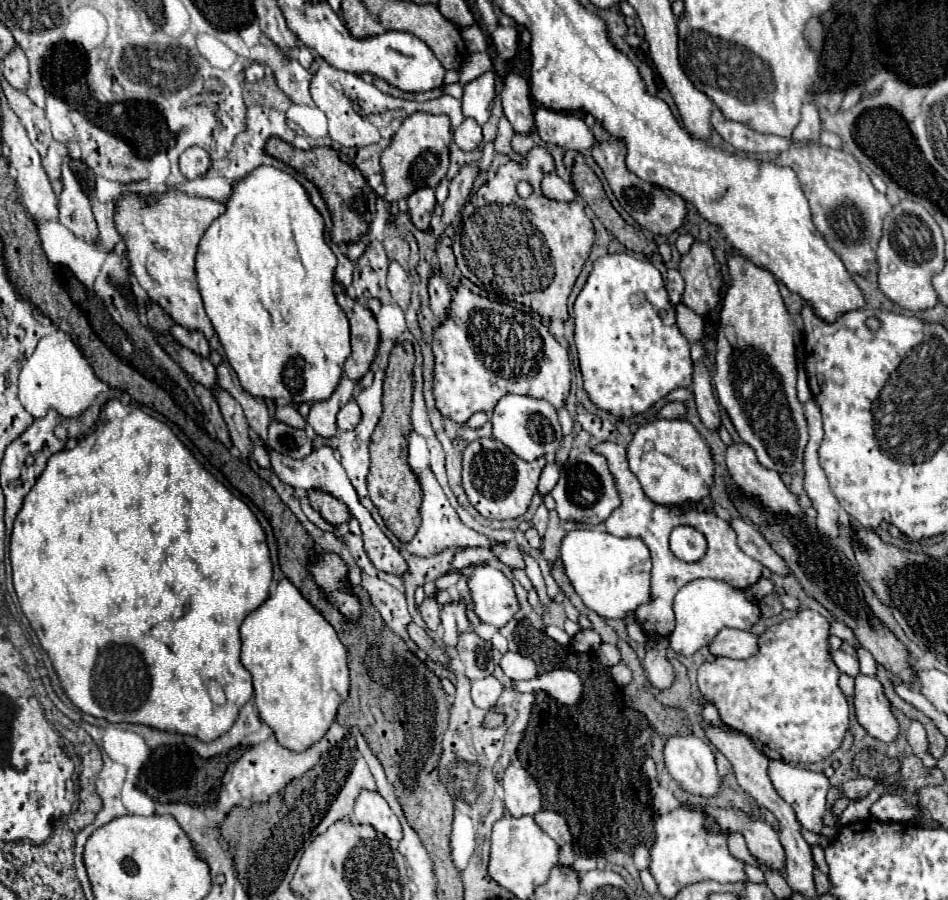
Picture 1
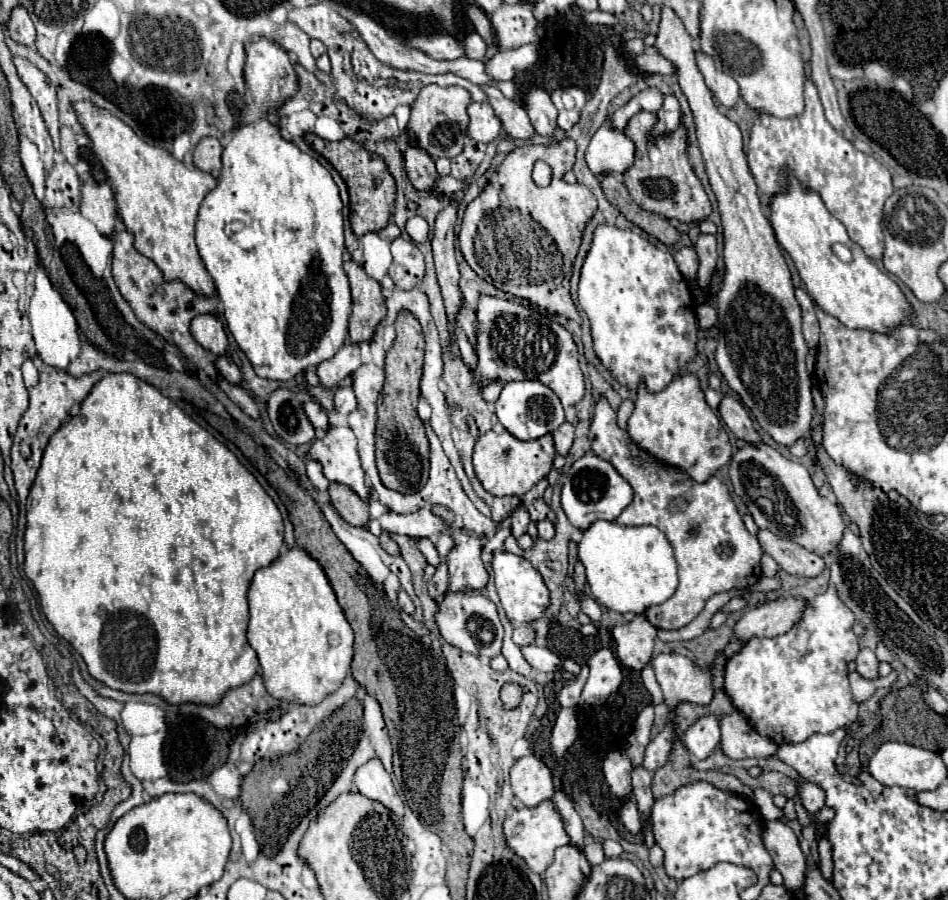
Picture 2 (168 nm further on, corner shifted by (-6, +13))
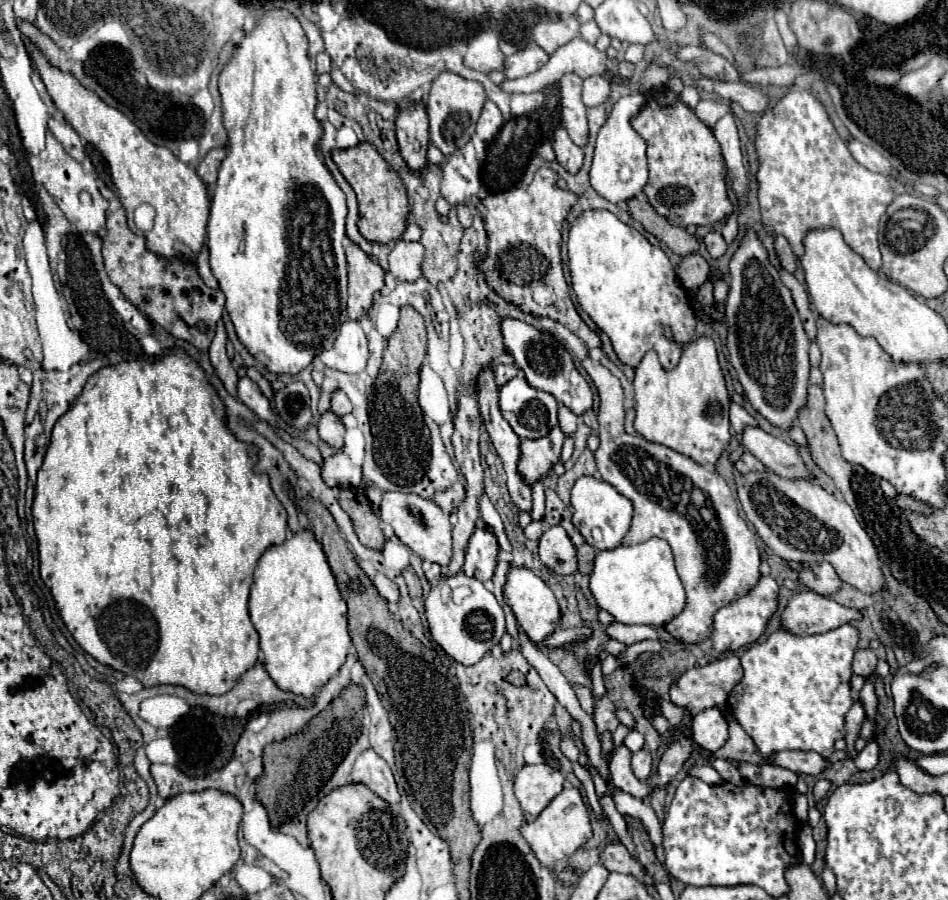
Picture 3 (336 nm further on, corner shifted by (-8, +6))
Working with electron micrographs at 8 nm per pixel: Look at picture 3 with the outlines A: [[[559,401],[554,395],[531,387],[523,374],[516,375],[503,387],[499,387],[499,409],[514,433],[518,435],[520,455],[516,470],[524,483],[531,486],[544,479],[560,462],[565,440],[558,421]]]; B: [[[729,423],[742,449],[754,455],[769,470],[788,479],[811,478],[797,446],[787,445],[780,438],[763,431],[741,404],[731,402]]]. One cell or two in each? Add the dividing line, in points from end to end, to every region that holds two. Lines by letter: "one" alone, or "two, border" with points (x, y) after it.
A: two, border (558, 426), (554, 426), (540, 438), (521, 440)
B: two, border (757, 425), (745, 426), (740, 431), (740, 442)

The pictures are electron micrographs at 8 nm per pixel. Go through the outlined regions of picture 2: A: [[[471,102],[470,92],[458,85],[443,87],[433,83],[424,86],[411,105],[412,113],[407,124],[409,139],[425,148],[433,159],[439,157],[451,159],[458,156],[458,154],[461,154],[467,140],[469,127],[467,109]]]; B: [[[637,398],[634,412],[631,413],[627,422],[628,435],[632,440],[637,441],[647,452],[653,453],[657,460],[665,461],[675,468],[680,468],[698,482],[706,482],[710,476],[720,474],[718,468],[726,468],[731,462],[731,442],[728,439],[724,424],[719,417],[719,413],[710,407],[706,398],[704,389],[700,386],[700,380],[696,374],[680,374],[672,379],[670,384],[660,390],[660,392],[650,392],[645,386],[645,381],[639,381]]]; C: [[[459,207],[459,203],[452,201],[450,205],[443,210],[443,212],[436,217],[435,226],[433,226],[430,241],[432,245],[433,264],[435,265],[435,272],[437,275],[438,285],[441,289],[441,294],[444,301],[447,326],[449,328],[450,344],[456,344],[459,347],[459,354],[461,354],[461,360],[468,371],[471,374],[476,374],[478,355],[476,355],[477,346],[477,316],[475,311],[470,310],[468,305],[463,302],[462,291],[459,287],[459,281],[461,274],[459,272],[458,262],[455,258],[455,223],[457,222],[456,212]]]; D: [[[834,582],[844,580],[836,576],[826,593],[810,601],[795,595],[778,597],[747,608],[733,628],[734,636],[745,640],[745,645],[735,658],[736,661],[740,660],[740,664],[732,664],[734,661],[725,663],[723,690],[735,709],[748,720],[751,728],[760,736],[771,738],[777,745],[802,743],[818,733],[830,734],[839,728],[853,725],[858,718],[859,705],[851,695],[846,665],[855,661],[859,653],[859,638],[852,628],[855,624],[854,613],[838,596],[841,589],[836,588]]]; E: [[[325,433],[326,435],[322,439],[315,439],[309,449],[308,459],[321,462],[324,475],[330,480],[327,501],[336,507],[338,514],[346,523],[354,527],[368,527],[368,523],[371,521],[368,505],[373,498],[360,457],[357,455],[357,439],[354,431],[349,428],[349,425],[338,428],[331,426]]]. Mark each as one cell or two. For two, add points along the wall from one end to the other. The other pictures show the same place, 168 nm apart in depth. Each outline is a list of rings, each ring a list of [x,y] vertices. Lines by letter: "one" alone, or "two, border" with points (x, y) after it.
A: one
B: one
C: two, border (464, 305), (457, 313), (456, 322), (452, 327), (452, 331), (456, 336), (456, 343)
D: two, border (809, 601), (800, 621), (788, 631), (768, 638), (766, 636), (750, 637), (745, 641)
E: two, border (330, 483), (332, 481), (345, 483), (368, 502)

